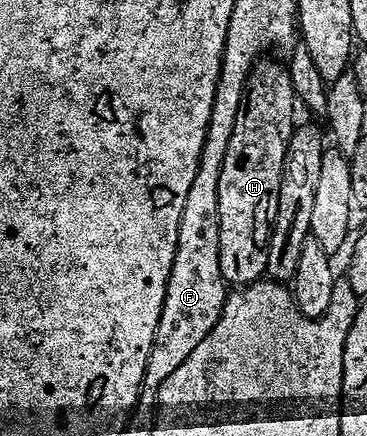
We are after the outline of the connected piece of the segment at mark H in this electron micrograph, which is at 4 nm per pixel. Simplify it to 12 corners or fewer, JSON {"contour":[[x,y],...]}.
{"contour":[[283,64],[244,81],[218,175],[218,263],[268,272],[298,98]]}

